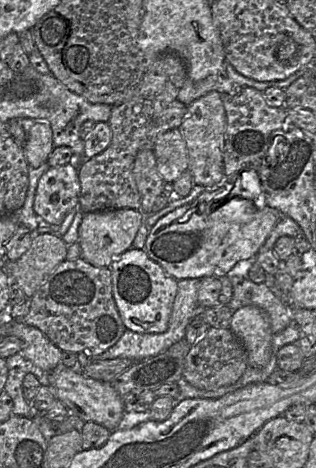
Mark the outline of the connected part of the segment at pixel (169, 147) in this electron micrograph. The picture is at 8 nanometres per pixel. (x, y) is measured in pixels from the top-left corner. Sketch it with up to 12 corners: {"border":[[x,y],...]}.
{"border":[[178,128],[158,135],[158,172],[174,183],[189,170]]}

